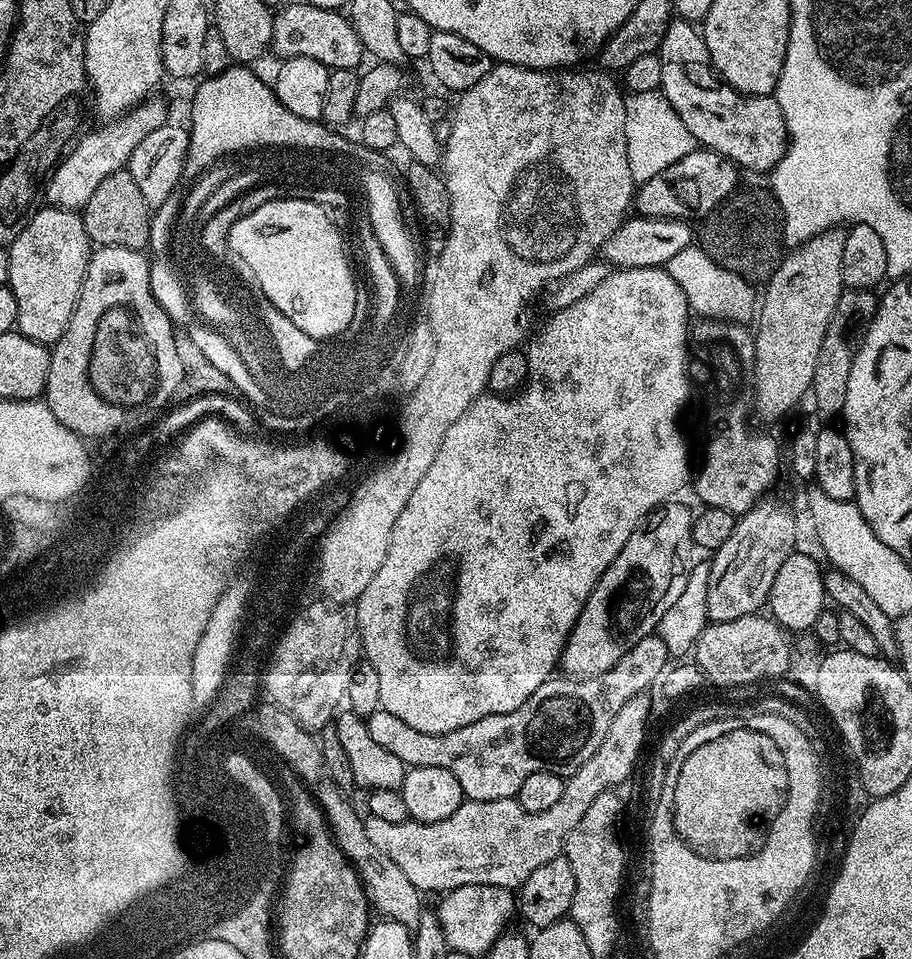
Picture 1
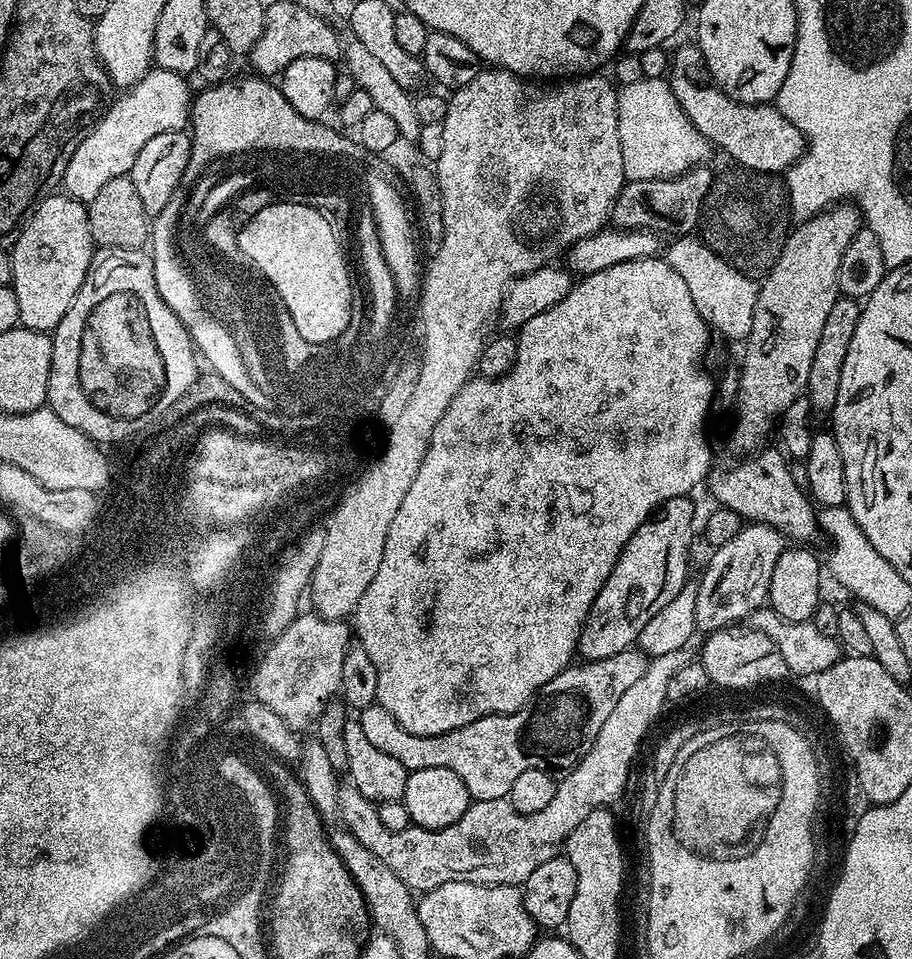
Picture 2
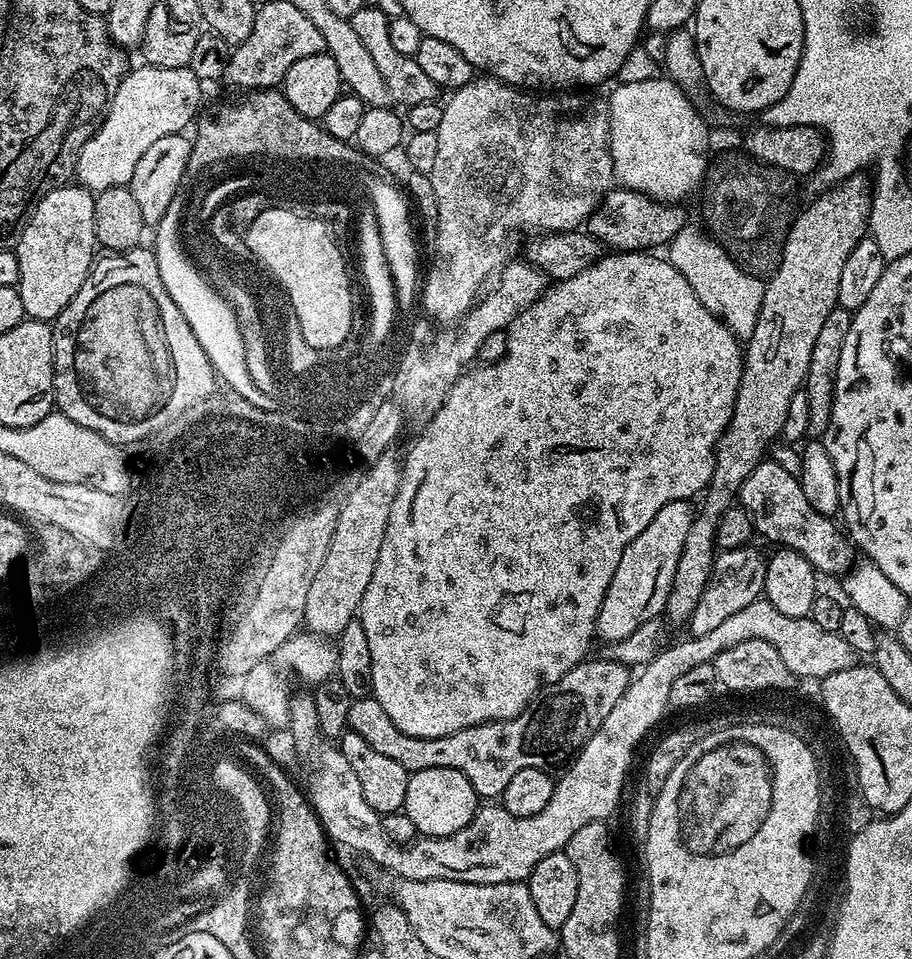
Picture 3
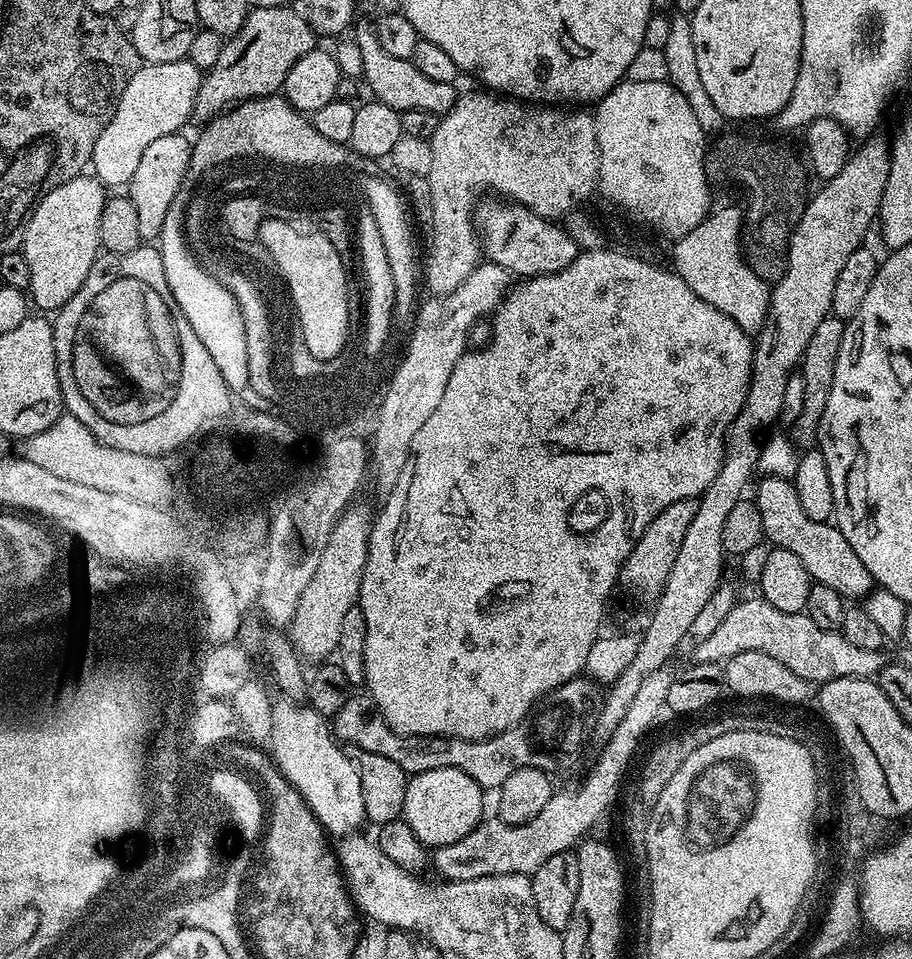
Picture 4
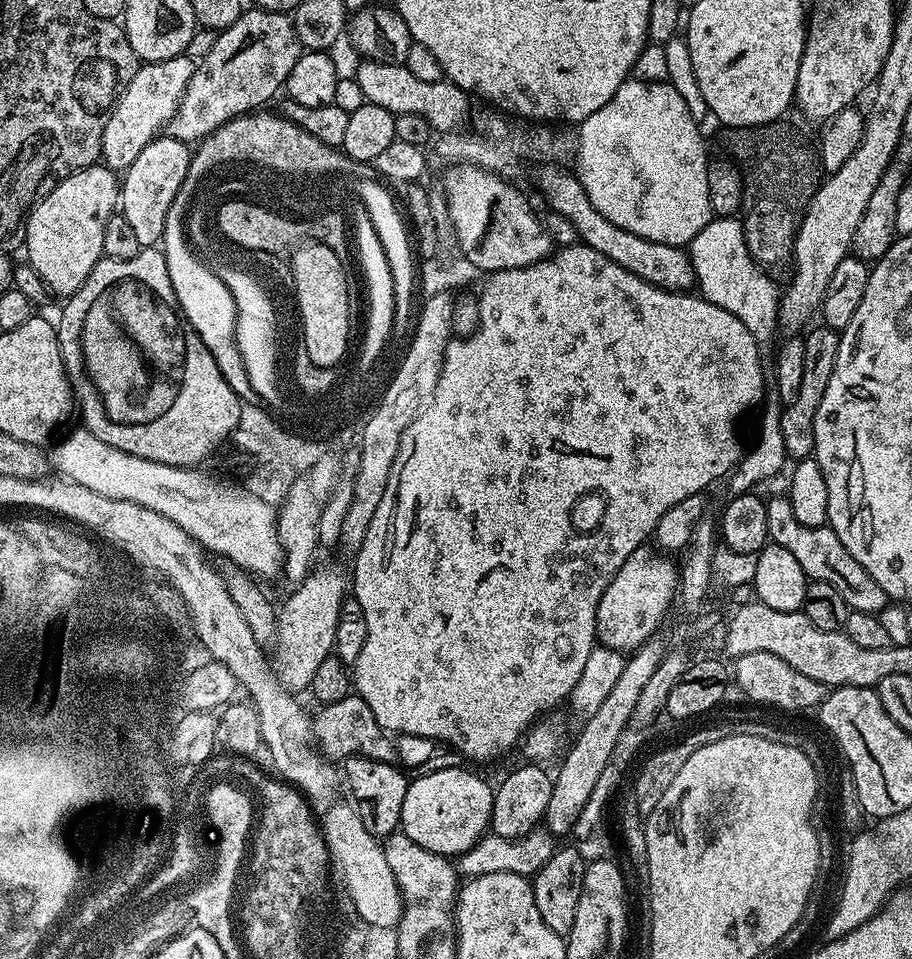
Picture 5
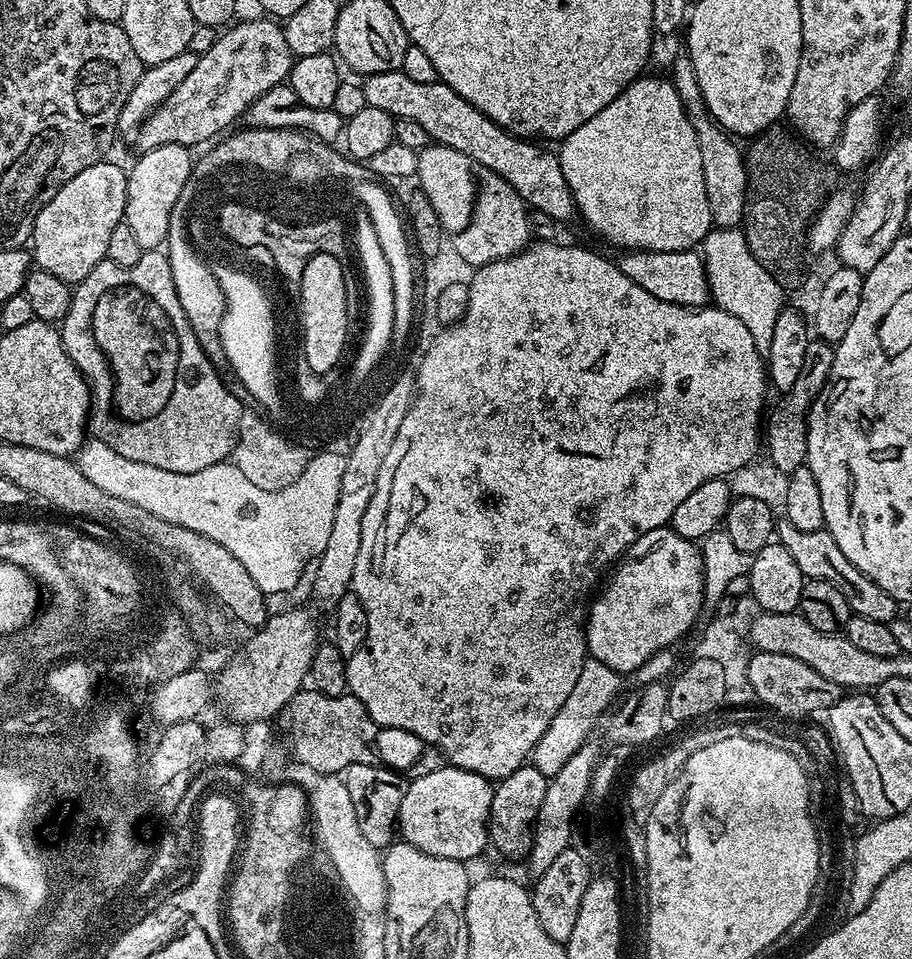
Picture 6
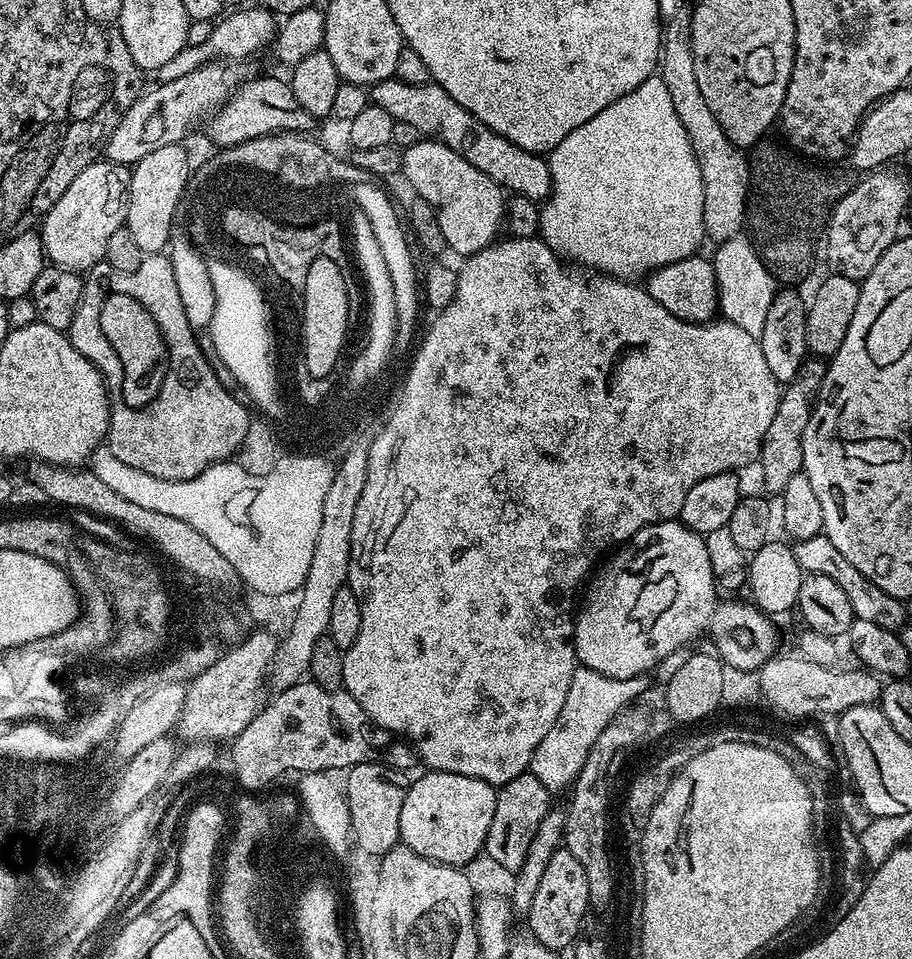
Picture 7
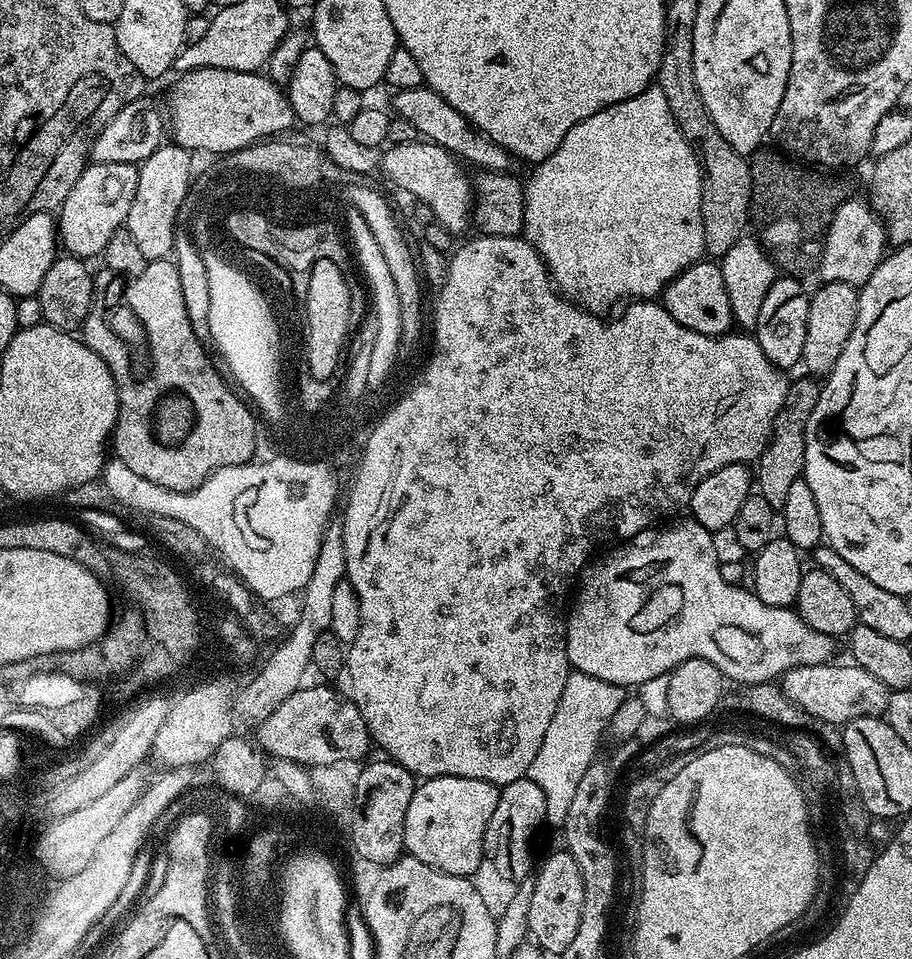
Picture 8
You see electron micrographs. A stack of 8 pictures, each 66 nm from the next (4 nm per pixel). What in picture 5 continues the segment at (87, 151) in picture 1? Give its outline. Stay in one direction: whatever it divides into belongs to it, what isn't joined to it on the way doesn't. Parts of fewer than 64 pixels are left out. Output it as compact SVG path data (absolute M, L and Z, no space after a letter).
M187 54L175 56L169 60L159 60L153 64L141 63L134 78L130 78L130 86L126 86L126 90L120 96L120 101L114 106L114 110L110 114L110 122L106 122L106 130L102 134L100 154L107 167L113 170L128 168L130 162L134 162L134 158L138 158L138 154L142 154L142 150L146 150L149 142L167 129L168 120L174 118L174 114L180 109L184 91L192 77L193 67L194 62Z

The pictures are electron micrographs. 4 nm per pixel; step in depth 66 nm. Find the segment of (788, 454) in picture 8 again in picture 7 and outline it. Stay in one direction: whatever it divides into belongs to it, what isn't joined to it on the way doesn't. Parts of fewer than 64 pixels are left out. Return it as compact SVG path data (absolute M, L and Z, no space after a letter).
M805 359L796 377L783 385L778 410L774 410L774 419L770 421L770 427L766 430L766 438L762 442L758 457L760 476L772 494L786 490L790 478L794 478L794 474L798 474L803 469L802 438L806 430L806 422L810 422L812 407L816 404L820 387L826 378L827 369L827 363L823 359Z

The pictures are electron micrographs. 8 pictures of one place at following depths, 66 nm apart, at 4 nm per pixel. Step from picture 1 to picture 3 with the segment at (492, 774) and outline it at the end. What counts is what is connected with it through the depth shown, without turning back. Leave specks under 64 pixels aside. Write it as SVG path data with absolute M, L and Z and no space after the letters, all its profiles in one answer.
M585 658L578 666L574 666L574 670L562 674L558 682L548 685L518 715L509 720L491 720L485 724L470 726L466 730L458 730L454 734L446 734L442 738L414 738L410 734L402 734L402 730L398 730L398 726L390 722L386 710L382 710L382 706L378 706L378 702L369 694L351 701L347 727L357 732L373 750L379 750L386 758L400 763L409 774L418 770L434 770L435 768L458 770L458 774L462 774L466 777L466 782L474 786L477 797L498 798L506 790L510 778L518 774L518 770L531 768L556 770L567 765L584 743L592 737L592 731L602 723L606 714L614 710L618 698L622 698L622 694L628 689L629 665L620 664L611 658L592 659Z

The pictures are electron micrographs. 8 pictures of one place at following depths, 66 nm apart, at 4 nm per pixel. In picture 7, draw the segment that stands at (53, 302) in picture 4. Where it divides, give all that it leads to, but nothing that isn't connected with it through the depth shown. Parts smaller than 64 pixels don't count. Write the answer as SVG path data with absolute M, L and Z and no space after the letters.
M97 162L86 166L70 186L66 194L54 202L38 228L40 246L44 255L57 268L69 268L71 272L83 273L104 260L106 242L114 230L125 227L128 219L128 183L132 173L127 164Z

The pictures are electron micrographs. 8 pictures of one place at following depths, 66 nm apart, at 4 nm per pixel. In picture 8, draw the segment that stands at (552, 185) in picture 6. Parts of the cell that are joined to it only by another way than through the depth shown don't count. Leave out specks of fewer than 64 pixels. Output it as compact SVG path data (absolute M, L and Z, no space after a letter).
M421 86L414 89L402 89L392 97L394 98L391 111L395 115L406 118L406 122L411 122L414 130L418 130L425 141L442 146L463 161L465 165L473 164L476 170L483 170L485 173L507 173L509 171L508 151L495 144L487 134L476 129L465 116L458 114L458 110L454 110L454 106L450 106L432 88Z

